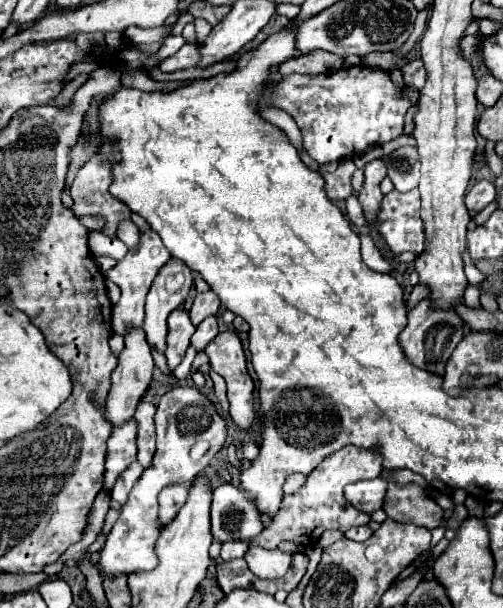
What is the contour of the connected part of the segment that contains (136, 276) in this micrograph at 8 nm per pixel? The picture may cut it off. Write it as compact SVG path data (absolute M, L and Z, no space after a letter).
M146 230L146 232L140 232L138 246L130 248L126 252L126 256L110 272L106 272L106 278L112 280L114 284L118 284L120 290L122 290L120 302L114 306L114 314L112 314L112 330L116 334L124 334L128 326L142 326L146 294L150 290L150 284L152 284L154 276L168 262L168 258L170 258L170 252L164 248L160 236L154 230Z

